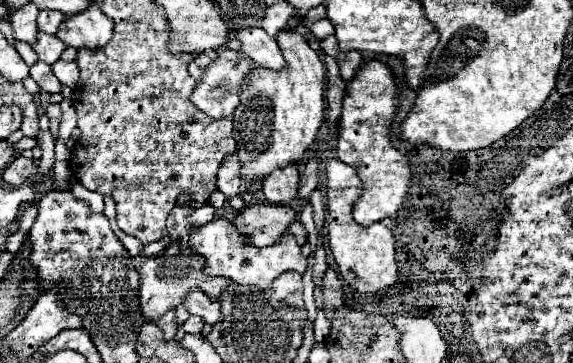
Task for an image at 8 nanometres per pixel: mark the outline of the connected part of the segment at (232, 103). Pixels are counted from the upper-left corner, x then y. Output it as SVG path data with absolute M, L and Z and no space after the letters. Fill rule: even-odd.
M224 48L218 52L218 58L204 70L204 78L196 84L190 100L210 118L228 118L240 104L240 92L246 74L250 74L254 68L258 68L256 62L250 62L250 58L238 58L238 50Z

